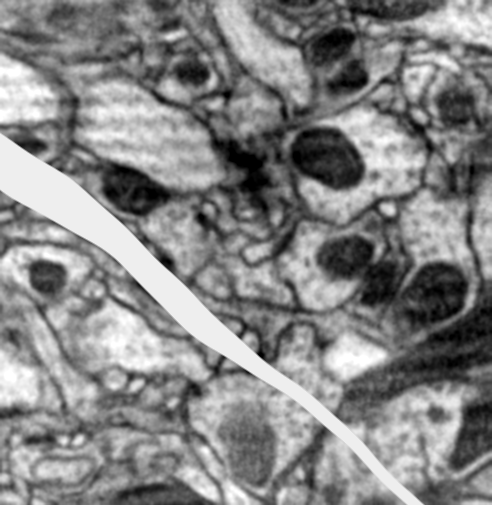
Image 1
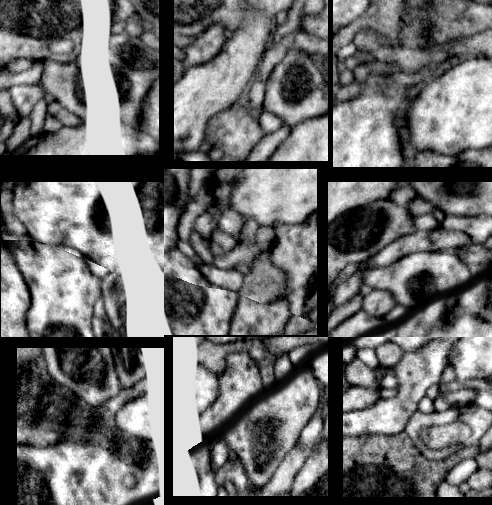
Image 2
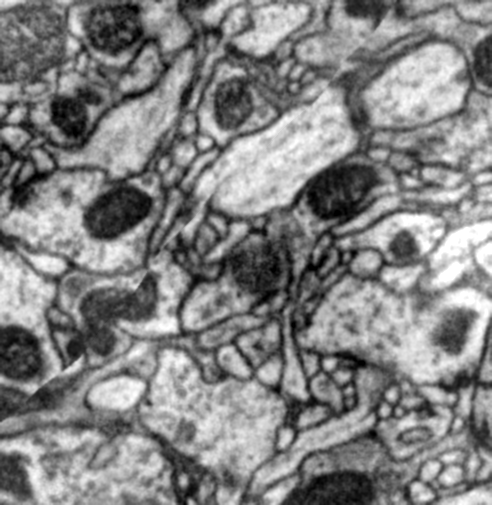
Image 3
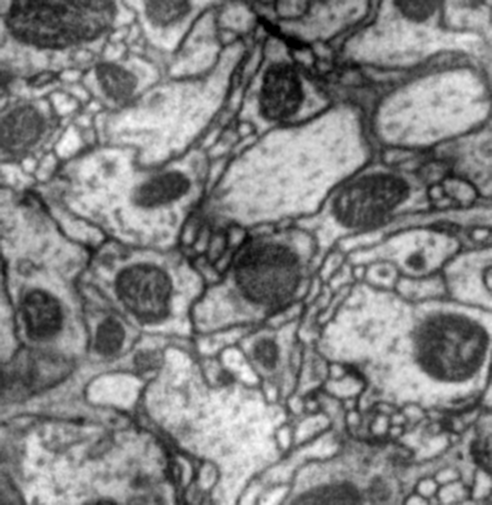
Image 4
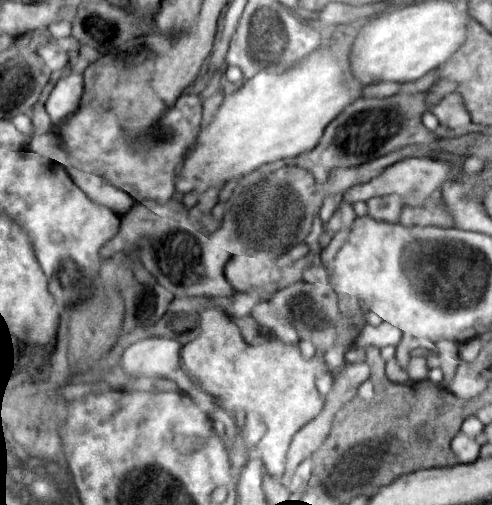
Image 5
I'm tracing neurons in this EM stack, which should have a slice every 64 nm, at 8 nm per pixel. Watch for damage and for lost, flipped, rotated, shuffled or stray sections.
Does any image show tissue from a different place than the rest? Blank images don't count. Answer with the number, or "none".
none

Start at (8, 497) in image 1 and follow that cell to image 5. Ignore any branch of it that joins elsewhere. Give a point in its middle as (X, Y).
(489, 414)

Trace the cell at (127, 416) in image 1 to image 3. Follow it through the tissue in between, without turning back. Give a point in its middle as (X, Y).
(313, 413)

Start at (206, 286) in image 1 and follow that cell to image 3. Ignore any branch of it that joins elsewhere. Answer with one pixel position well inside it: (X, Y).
(274, 305)

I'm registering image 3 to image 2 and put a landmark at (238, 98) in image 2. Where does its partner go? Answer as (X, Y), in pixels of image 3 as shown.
(176, 120)

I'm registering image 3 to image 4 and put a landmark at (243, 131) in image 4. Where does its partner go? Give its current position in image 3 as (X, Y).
(198, 148)

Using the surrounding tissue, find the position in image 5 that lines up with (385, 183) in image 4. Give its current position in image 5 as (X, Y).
(378, 116)

